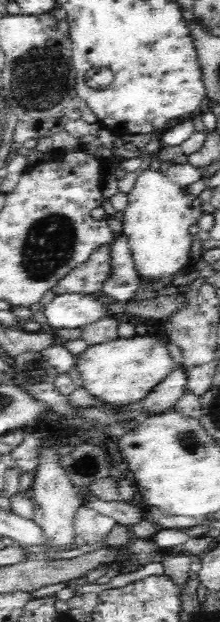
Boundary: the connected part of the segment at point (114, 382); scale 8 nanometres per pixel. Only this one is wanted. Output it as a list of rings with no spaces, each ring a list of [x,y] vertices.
[[[137,335],[89,346],[77,356],[76,366],[83,389],[103,405],[123,406],[142,401],[165,377],[176,369],[166,344],[157,337]]]

